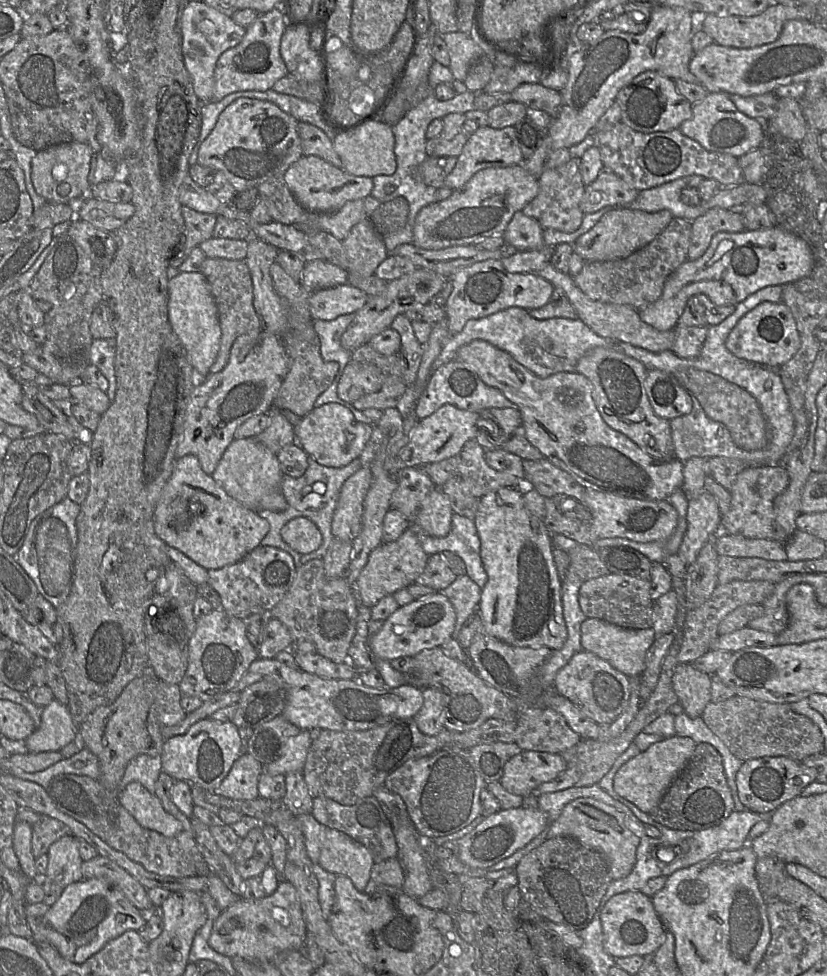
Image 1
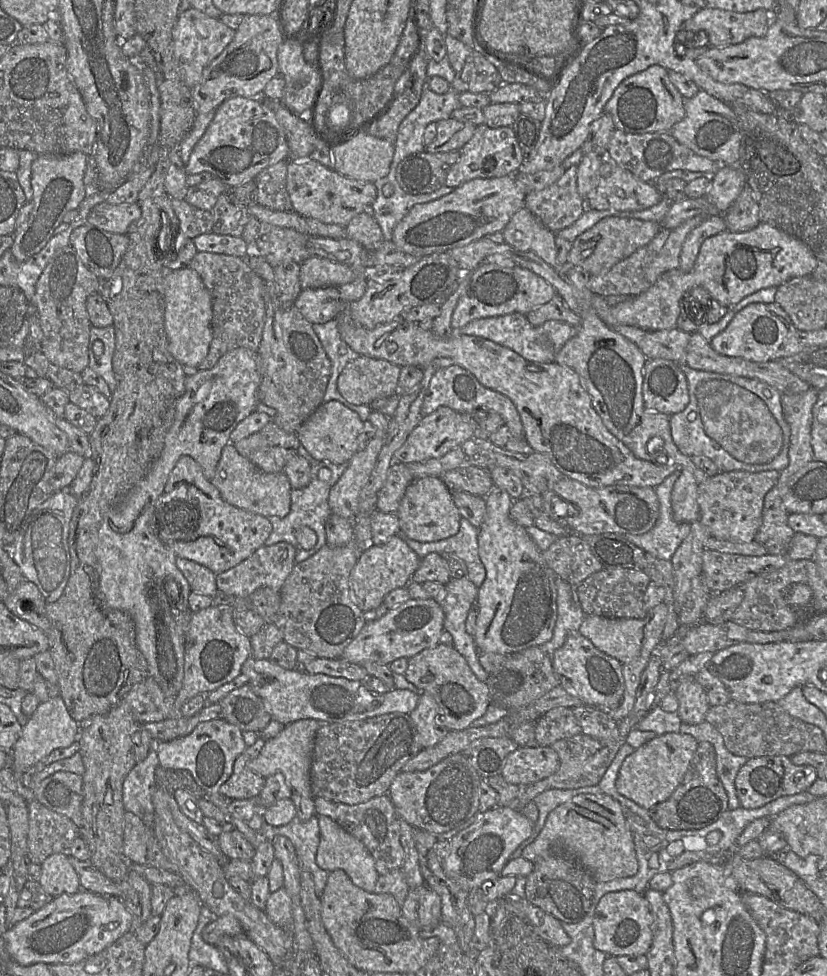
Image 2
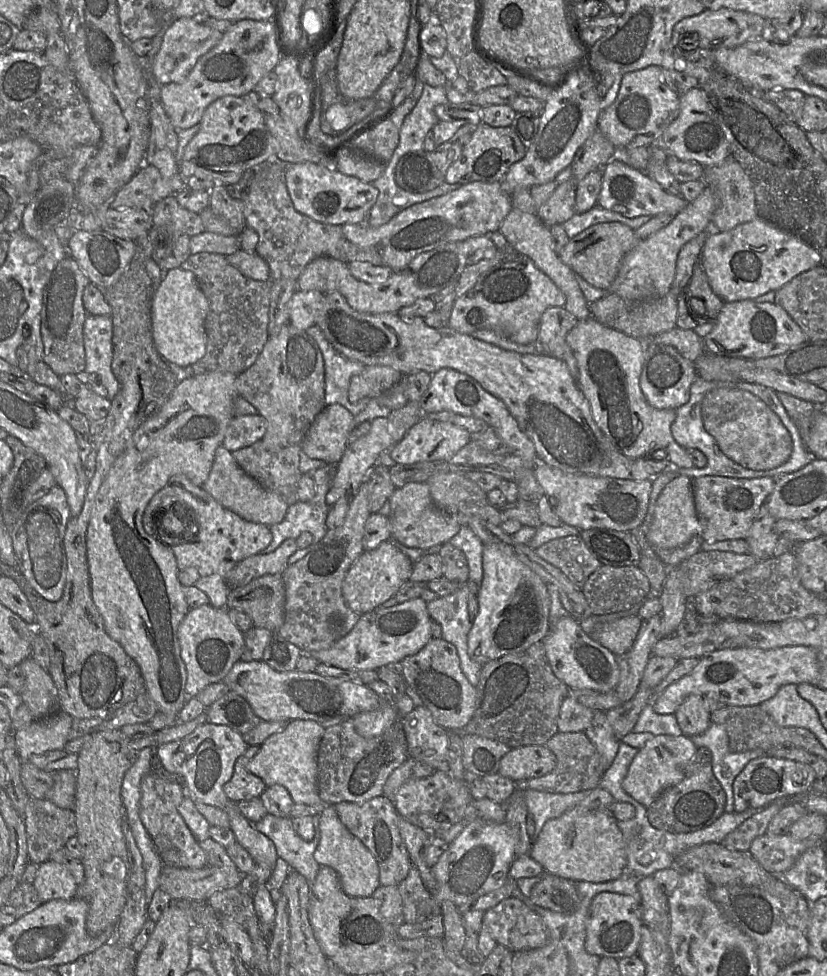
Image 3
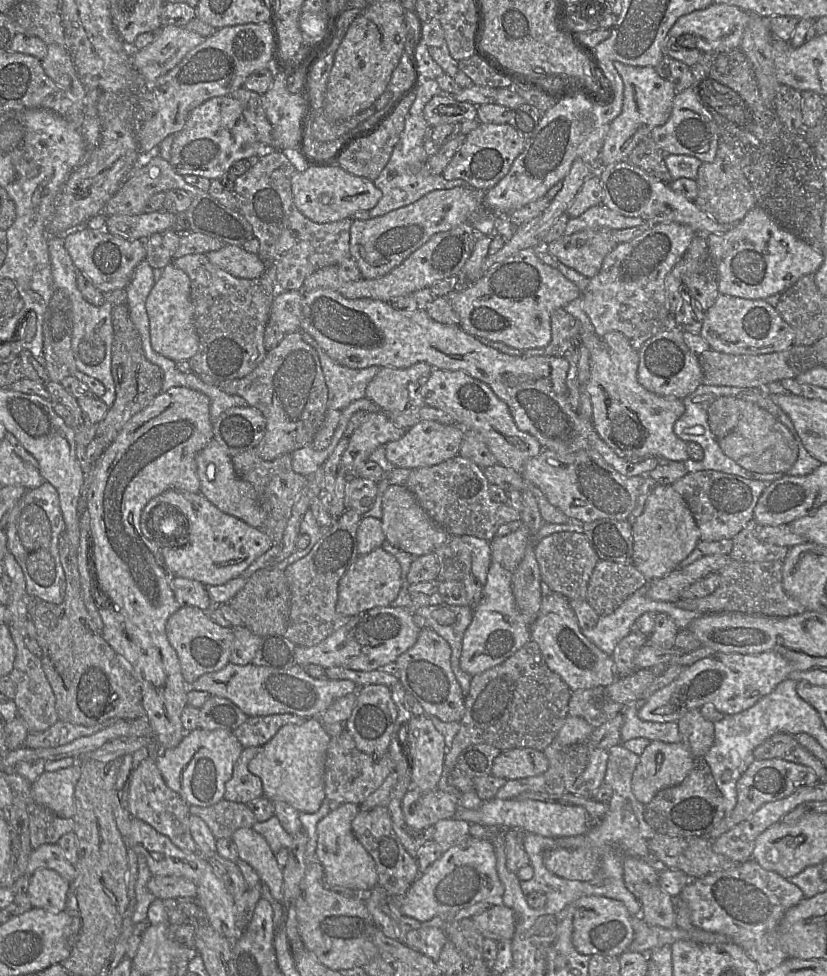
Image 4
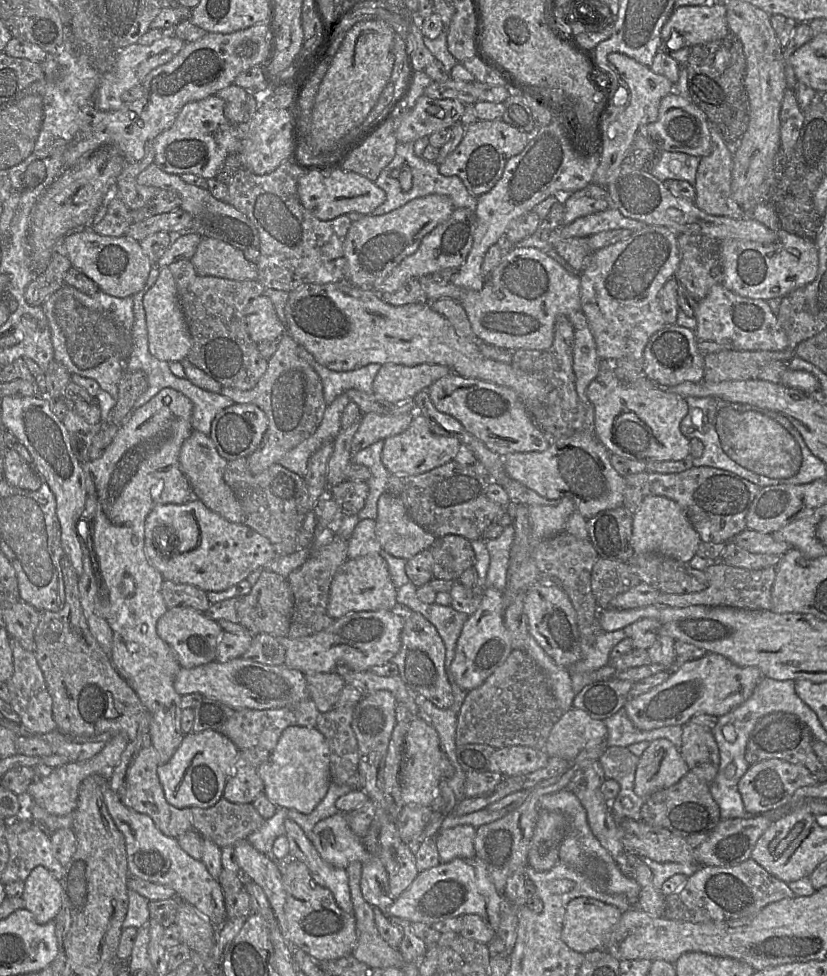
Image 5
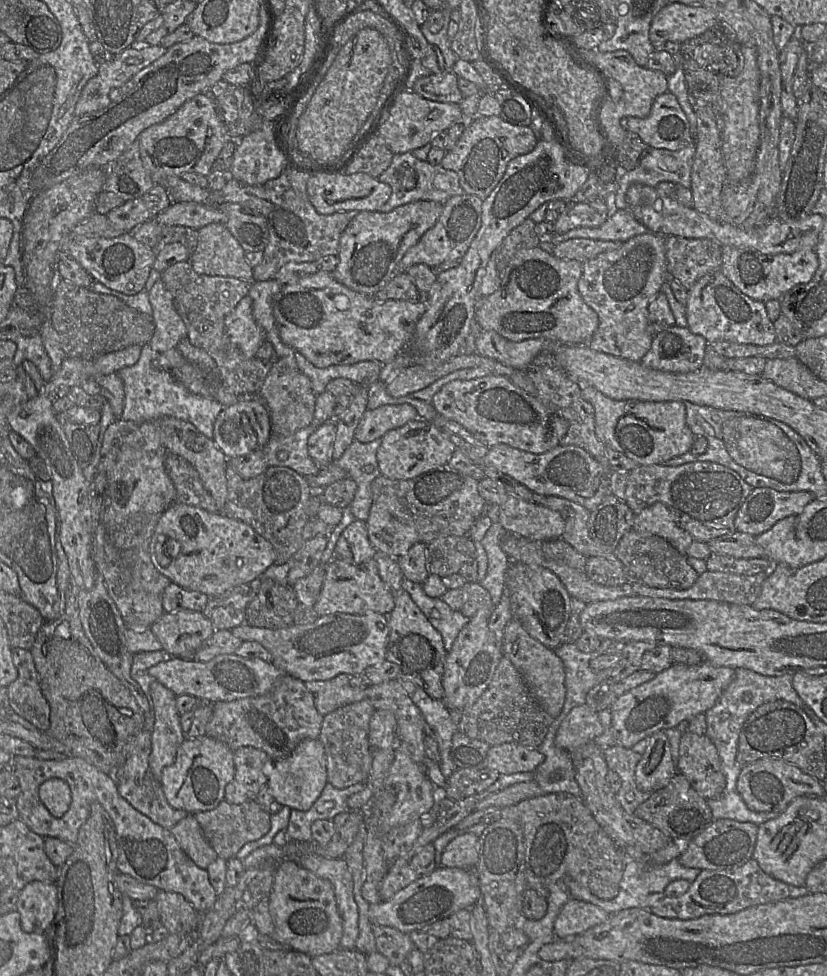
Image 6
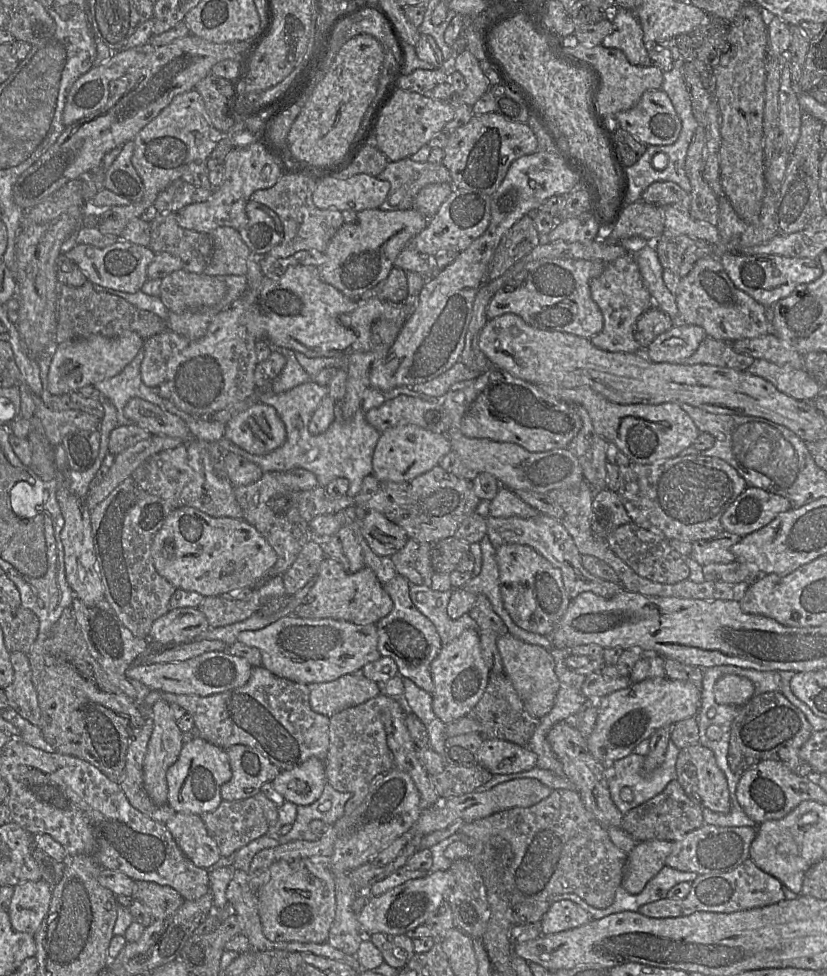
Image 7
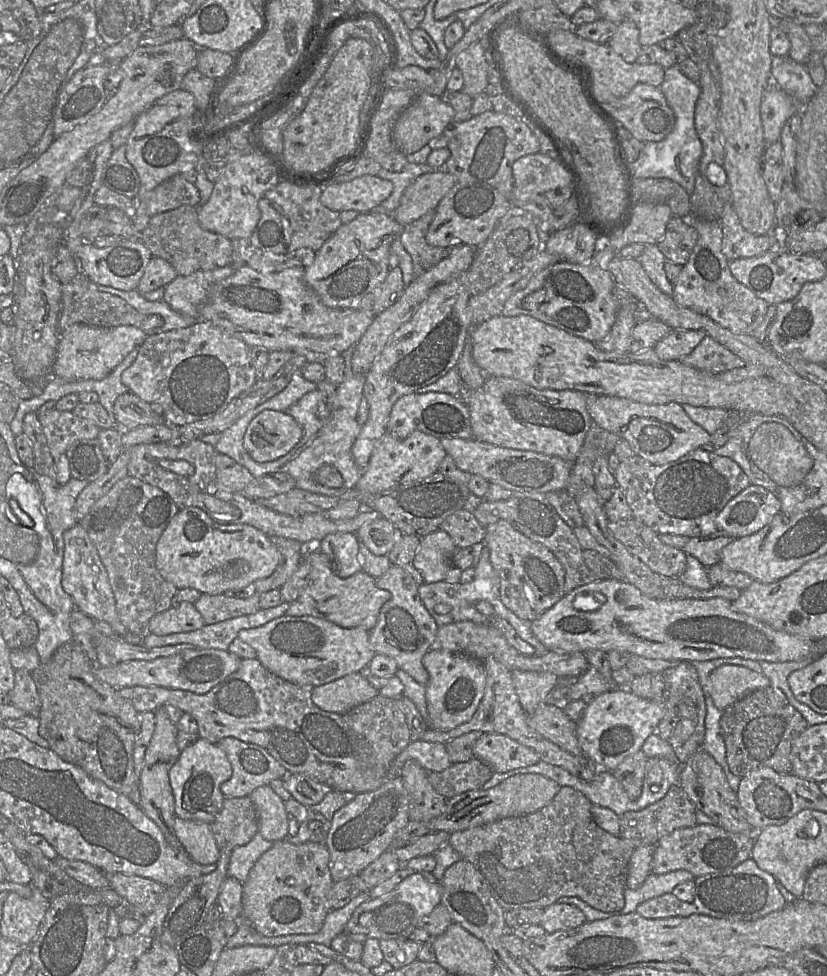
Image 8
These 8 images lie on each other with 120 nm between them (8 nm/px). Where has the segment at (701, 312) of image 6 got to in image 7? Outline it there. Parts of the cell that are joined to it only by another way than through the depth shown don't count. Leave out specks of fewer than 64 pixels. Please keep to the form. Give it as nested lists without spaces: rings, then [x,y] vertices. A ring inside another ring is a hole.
[[[715,255],[699,259],[692,270],[680,278],[675,298],[680,321],[702,327],[706,335],[715,340],[733,343],[741,339],[758,338],[771,331],[765,306],[735,287]]]

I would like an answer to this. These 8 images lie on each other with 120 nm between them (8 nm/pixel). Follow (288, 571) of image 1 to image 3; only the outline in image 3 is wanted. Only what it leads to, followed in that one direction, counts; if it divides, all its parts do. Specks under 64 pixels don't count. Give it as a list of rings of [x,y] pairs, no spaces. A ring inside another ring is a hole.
[[[286,539],[283,543],[273,552],[268,554],[258,553],[247,557],[240,561],[224,578],[225,582],[230,588],[241,587],[249,583],[251,580],[266,574],[282,574],[288,566],[289,557],[297,550],[296,542],[294,539]]]

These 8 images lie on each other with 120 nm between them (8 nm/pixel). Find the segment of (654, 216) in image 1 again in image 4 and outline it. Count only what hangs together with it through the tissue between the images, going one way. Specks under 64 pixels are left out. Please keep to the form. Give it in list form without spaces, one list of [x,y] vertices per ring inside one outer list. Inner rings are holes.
[[[608,228],[583,230],[572,235],[563,235],[559,239],[545,244],[545,249],[558,261],[572,268],[588,279],[596,276],[604,258],[618,244],[613,238],[613,231]]]

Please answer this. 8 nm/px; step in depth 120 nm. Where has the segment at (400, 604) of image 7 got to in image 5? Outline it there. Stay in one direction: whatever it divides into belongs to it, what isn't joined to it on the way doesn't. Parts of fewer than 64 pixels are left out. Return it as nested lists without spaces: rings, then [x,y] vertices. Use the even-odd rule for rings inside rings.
[[[412,612],[405,618],[401,631],[401,647],[390,662],[398,667],[398,675],[407,689],[423,696],[440,709],[450,708],[454,697],[445,670],[445,644],[436,628],[420,613]]]

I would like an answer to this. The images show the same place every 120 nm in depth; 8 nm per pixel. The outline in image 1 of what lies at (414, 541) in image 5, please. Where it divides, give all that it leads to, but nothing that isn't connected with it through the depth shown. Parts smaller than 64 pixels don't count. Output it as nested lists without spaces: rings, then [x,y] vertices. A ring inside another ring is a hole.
[[[436,487],[423,499],[413,524],[420,526],[426,534],[440,538],[450,532],[453,514],[449,498]]]

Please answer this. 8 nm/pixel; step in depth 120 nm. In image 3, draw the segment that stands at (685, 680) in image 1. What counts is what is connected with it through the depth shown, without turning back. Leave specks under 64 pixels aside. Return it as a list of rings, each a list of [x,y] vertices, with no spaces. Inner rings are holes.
[[[689,695],[675,713],[682,735],[688,737],[704,733],[711,724],[711,713],[701,695]]]

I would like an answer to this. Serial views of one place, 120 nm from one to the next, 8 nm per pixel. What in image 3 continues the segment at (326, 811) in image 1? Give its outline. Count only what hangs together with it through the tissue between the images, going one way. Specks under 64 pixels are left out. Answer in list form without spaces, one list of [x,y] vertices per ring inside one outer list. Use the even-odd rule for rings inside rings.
[[[379,796],[363,803],[341,802],[333,806],[342,824],[366,846],[376,859],[380,886],[398,886],[406,879],[412,862],[400,835],[400,816],[393,800]]]

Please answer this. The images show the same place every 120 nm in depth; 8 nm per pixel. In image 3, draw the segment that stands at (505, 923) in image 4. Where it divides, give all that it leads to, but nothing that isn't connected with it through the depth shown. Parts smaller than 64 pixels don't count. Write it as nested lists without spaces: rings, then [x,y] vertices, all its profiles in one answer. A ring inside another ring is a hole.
[[[513,896],[485,911],[482,925],[497,944],[512,952],[537,948],[547,942],[547,930],[542,918]]]

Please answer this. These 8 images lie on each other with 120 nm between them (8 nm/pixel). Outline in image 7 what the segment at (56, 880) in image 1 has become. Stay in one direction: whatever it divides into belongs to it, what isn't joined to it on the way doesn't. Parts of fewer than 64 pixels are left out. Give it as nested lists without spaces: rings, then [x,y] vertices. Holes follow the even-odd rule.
[[[27,881],[13,887],[8,908],[12,928],[16,932],[34,935],[47,914],[53,887],[46,881]]]

